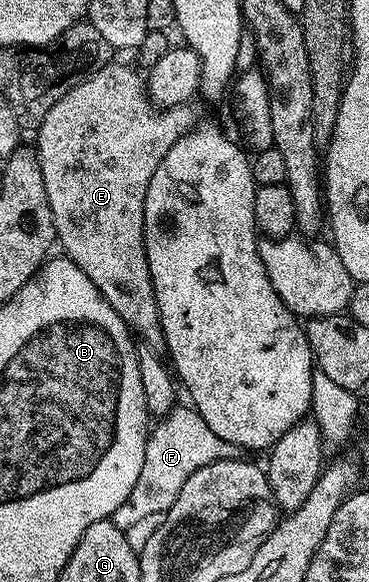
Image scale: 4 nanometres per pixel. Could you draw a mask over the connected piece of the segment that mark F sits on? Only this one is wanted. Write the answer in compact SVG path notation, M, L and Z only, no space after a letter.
M185 404L176 405L155 425L148 433L141 475L130 492L129 500L117 508L117 512L111 517L114 525L124 531L146 516L165 514L176 502L186 480L197 469L203 468L205 464L219 462L221 459L238 458L241 454L239 447L221 440L205 424L204 418L194 410L194 407Z

